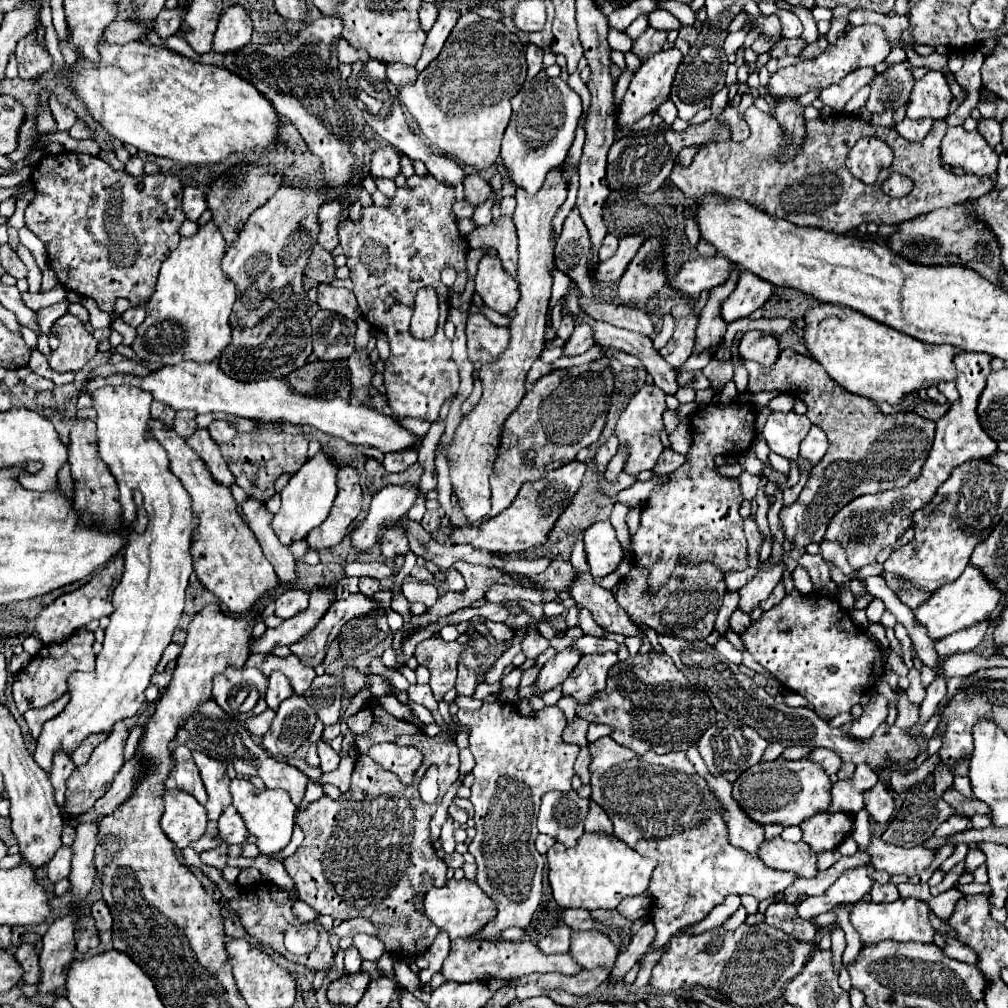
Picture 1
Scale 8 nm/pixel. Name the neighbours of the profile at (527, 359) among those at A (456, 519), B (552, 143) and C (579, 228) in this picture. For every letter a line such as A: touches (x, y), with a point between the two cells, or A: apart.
A: touches (461, 508)
B: touches (541, 185)
C: touches (554, 252)

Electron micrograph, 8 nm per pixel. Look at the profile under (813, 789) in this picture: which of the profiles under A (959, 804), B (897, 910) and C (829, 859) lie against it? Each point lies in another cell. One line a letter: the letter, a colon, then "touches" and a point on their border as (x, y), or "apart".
A: apart
B: apart
C: apart

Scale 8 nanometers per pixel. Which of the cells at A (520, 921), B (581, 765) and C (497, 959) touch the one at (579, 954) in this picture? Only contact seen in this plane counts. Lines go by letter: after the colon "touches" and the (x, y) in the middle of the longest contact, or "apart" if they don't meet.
A: apart
B: apart
C: touches (574, 960)

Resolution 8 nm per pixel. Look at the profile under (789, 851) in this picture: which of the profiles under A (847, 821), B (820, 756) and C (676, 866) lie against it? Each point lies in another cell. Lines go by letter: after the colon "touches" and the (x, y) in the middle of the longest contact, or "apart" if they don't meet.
A: touches (809, 846)
B: apart
C: touches (776, 869)

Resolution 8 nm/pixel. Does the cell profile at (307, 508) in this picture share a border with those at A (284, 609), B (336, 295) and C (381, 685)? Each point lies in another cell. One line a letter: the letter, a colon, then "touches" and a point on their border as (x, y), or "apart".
A: apart
B: apart
C: apart

